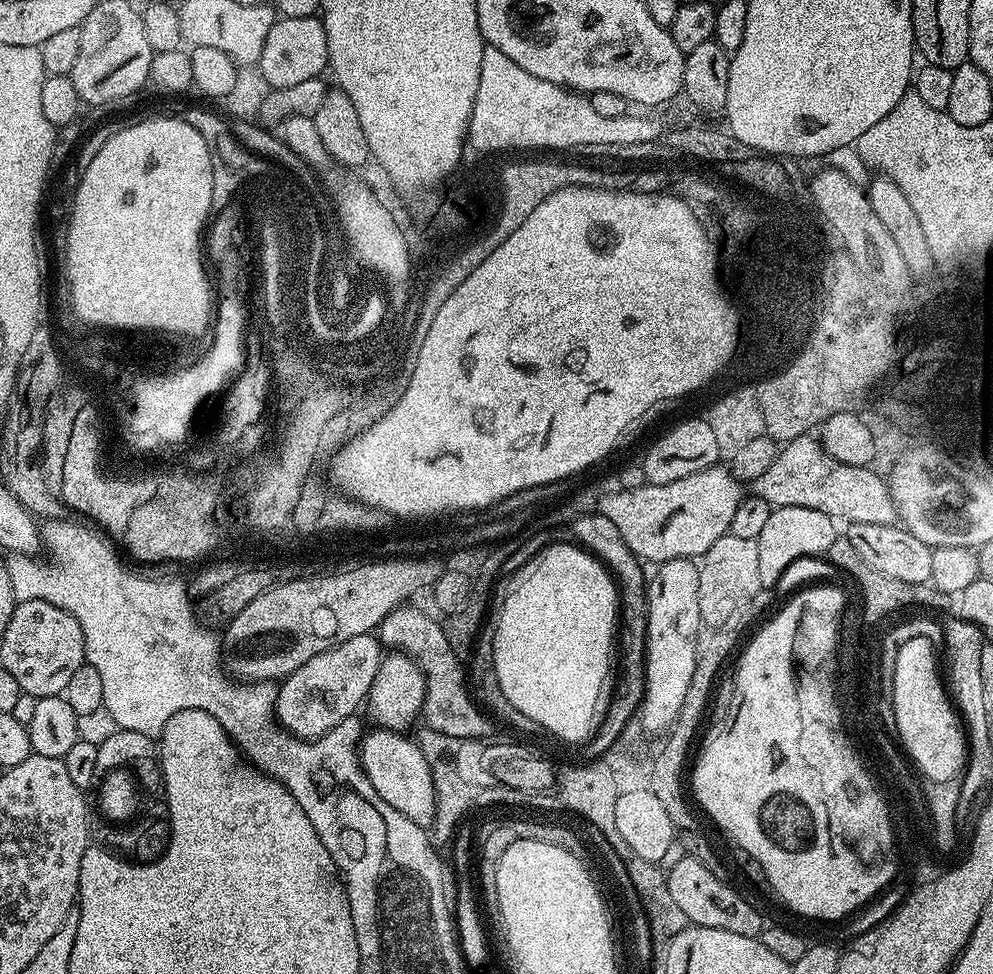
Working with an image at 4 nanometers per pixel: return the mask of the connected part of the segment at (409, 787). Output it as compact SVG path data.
M382 727L373 731L361 739L358 749L360 765L366 778L370 778L370 786L374 786L374 790L378 790L378 798L394 806L398 814L406 814L406 818L419 828L431 829L436 823L436 791L426 754L422 754L419 743L403 731L388 731Z

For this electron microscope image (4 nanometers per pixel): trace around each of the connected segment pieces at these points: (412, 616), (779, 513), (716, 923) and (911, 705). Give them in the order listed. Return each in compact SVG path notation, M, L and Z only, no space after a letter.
M405 602L386 614L378 629L378 639L385 649L407 652L424 672L426 690L422 709L422 720L425 720L423 723L438 730L438 734L450 734L450 738L482 740L491 737L492 724L472 705L472 696L464 685L461 657L451 649L450 642L443 634L441 621L435 615L427 616L422 609L411 608L412 606Z
M806 506L773 507L762 534L755 540L758 546L758 582L761 589L774 587L779 582L780 575L795 560L800 560L803 556L823 557L838 537L836 524L837 521L822 514L822 510L810 510Z
M685 854L680 858L681 860L673 862L672 869L670 867L667 869L666 875L670 894L686 914L689 925L714 930L730 930L734 934L759 937L766 927L763 914L738 889L731 888L727 879L714 878L698 858Z
M911 637L901 643L894 662L892 686L894 732L900 735L899 743L907 759L916 763L922 777L929 780L954 778L966 764L966 732L960 729L961 717L949 693L948 696L944 693L945 681L941 669L940 672L936 669L935 650L934 644L925 637Z

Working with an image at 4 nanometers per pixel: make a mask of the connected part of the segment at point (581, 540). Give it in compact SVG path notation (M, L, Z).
M588 510L583 516L577 517L570 525L575 543L591 552L609 573L614 577L618 589L618 604L622 615L618 620L618 652L624 657L618 660L618 675L610 692L608 709L598 726L598 730L586 742L586 748L592 758L607 757L611 748L639 713L640 705L644 702L644 653L648 639L648 589L643 578L641 559L635 556L622 542L622 534L618 534L618 526L610 522L599 511Z

